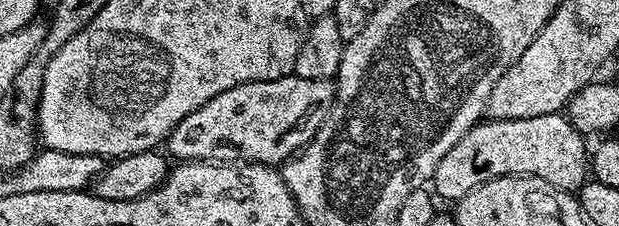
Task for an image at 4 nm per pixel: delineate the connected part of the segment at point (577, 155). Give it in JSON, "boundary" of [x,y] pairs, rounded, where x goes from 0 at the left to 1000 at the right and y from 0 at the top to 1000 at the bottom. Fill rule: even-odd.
{"boundary":[[[908,496],[861,527],[782,527],[712,686],[700,788],[701,867],[738,898],[759,836],[805,783],[866,783],[929,854],[952,783],[952,642],[942,624],[943,593],[934,588]]]}

